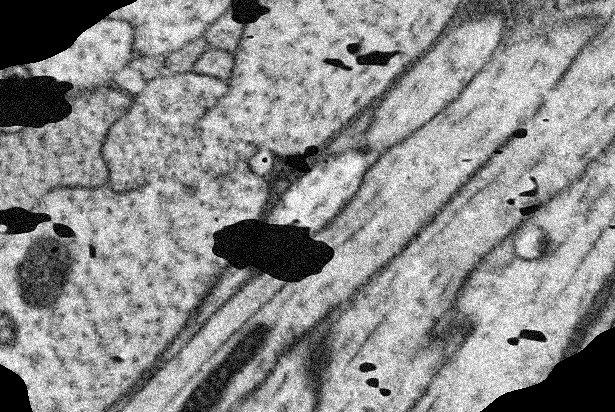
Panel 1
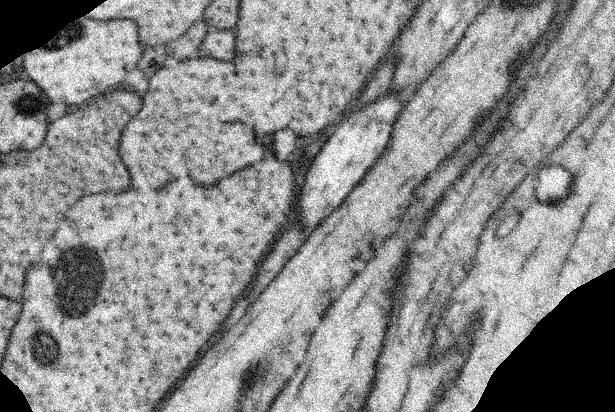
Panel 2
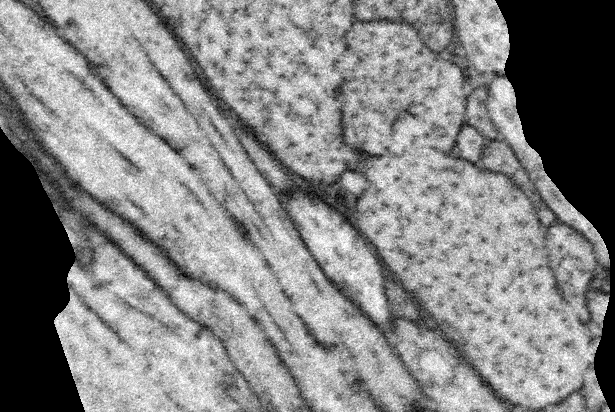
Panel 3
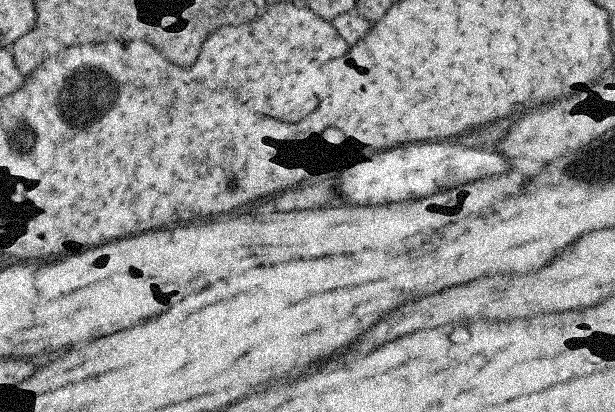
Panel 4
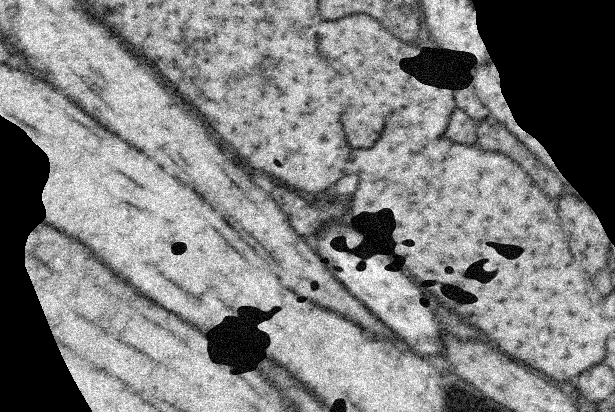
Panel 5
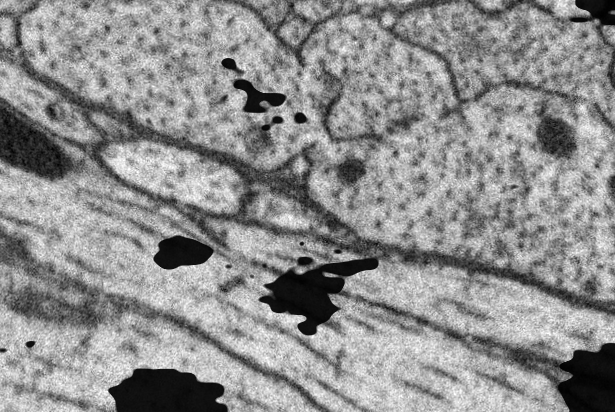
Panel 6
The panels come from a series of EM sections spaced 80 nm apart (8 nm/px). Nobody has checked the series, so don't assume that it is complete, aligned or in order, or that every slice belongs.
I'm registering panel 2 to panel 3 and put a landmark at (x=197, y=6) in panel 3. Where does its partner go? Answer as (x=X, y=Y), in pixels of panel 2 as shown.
(x=164, y=343)

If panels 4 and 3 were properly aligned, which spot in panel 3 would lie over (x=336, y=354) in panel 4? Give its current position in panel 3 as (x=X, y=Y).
(x=160, y=272)

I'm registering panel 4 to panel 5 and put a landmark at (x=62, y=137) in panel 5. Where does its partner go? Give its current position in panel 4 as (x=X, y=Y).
(x=145, y=358)

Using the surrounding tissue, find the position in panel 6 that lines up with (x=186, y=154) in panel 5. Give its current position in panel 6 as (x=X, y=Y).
(x=414, y=288)

